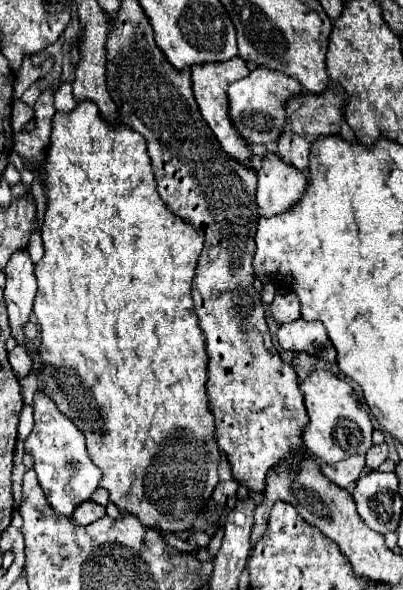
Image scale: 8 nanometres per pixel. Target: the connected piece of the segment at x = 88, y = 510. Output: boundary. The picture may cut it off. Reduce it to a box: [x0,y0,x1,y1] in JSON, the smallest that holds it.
[71,500,105,526]

